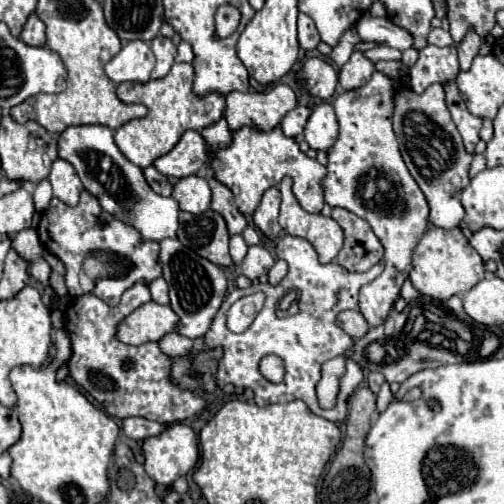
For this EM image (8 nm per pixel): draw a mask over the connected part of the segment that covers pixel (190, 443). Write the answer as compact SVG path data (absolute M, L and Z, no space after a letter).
M176 423L176 425L170 425L164 435L158 435L158 437L152 437L152 439L144 439L144 445L142 445L142 451L144 451L144 457L146 457L146 463L144 463L144 469L146 473L158 483L158 485L164 485L164 487L172 487L172 483L186 475L188 471L192 471L198 463L198 439L194 435L194 431L184 425L184 423Z

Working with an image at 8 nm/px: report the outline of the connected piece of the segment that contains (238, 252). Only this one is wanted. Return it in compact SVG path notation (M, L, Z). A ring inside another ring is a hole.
M232 235L230 237L230 257L234 259L236 265L240 265L240 259L244 259L246 251L248 251L248 245L244 243L242 235Z

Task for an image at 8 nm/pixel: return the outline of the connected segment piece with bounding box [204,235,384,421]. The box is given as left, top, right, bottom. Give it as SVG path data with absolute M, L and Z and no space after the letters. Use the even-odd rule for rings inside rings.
M284 235L278 241L276 253L280 259L284 259L288 263L288 273L278 285L258 283L254 287L254 291L266 293L266 303L262 307L262 311L256 315L256 319L252 321L252 325L244 333L232 333L230 329L226 329L226 311L230 309L230 305L236 303L236 299L250 295L250 289L236 287L232 293L226 295L210 331L204 335L206 347L210 347L210 349L224 347L224 355L218 361L216 383L218 383L218 387L224 387L230 383L234 387L252 389L256 395L256 405L270 405L270 403L302 399L310 409L314 409L316 415L320 415L328 421L344 421L346 411L348 411L348 399L354 393L354 389L360 385L360 381L364 379L364 373L362 373L362 367L354 359L346 357L346 351L354 347L354 339L348 337L338 327L336 317L344 309L358 307L358 291L365 282L374 281L382 273L384 263L378 263L370 271L364 271L364 273L346 271L338 263L328 263L322 267L314 247L306 239L292 237L292 235ZM292 289L300 291L300 299L296 297L298 313L288 315L288 317L278 317L276 303L282 299L282 295L286 295ZM268 353L274 353L284 359L286 375L284 375L284 381L278 385L266 381L264 377L258 377L258 363ZM338 355L346 357L346 373L340 379L340 391L336 397L336 405L332 409L320 409L318 399L316 399L316 383L322 377L322 363L332 357L338 357Z

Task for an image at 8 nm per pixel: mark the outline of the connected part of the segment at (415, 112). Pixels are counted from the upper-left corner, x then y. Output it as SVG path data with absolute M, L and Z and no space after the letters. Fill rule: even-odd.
M378 61L376 69L400 83L394 95L394 113L392 113L394 133L398 137L400 153L404 157L410 175L416 179L416 183L420 185L420 189L428 199L430 221L442 229L458 227L464 219L464 209L460 199L452 197L452 193L462 191L470 183L468 169L472 155L466 153L462 145L462 137L444 103L442 85L434 83L422 95L418 95L406 83L408 67L402 61Z

